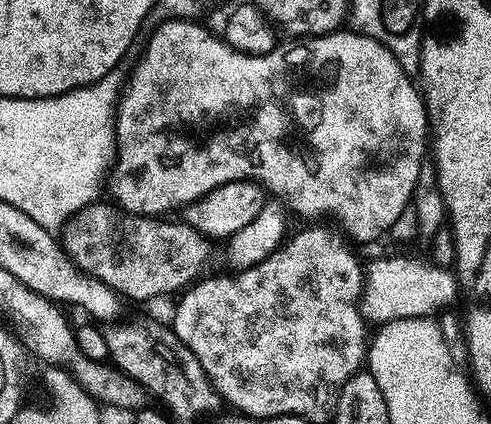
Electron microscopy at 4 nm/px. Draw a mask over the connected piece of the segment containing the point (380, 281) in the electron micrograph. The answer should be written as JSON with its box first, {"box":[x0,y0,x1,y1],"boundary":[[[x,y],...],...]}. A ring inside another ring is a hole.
{"box":[365,256,459,324],"boundary":[[[389,256],[370,261],[365,268],[365,298],[369,301],[369,306],[373,310],[376,323],[382,324],[389,320],[399,318],[421,317],[434,315],[435,310],[439,310],[449,305],[459,292],[459,285],[452,271],[444,268],[437,268],[432,263],[417,262],[409,258],[389,258]]]}

